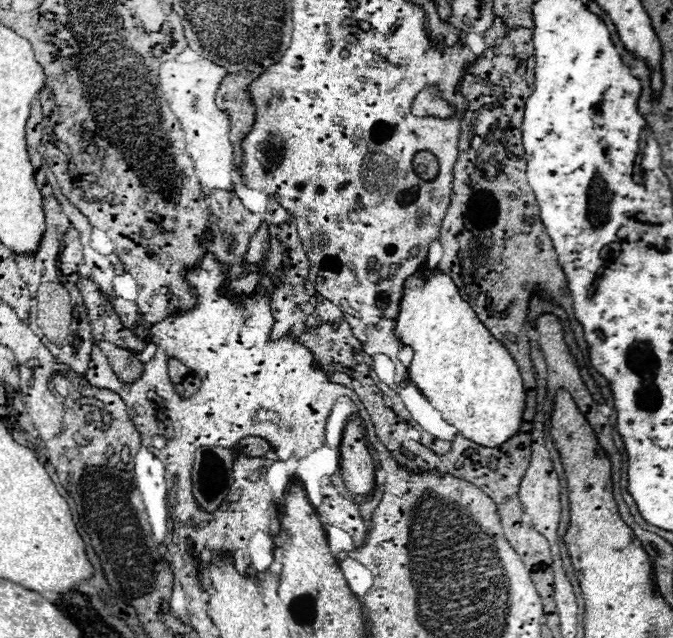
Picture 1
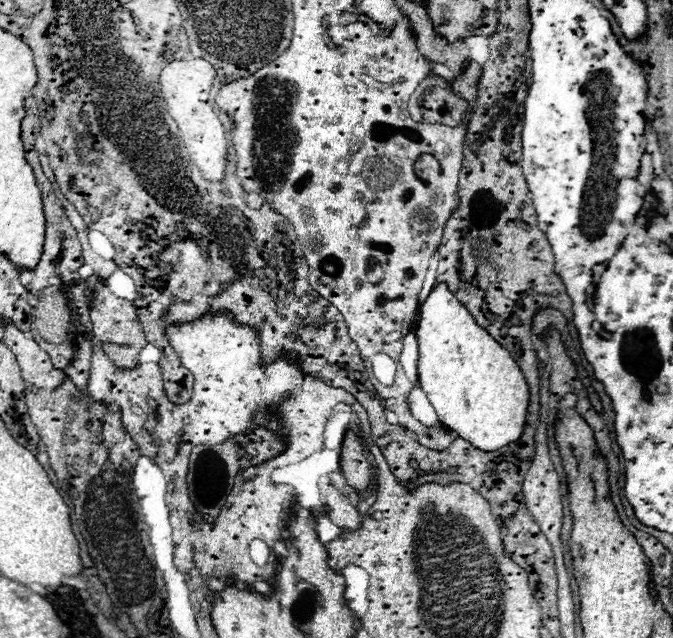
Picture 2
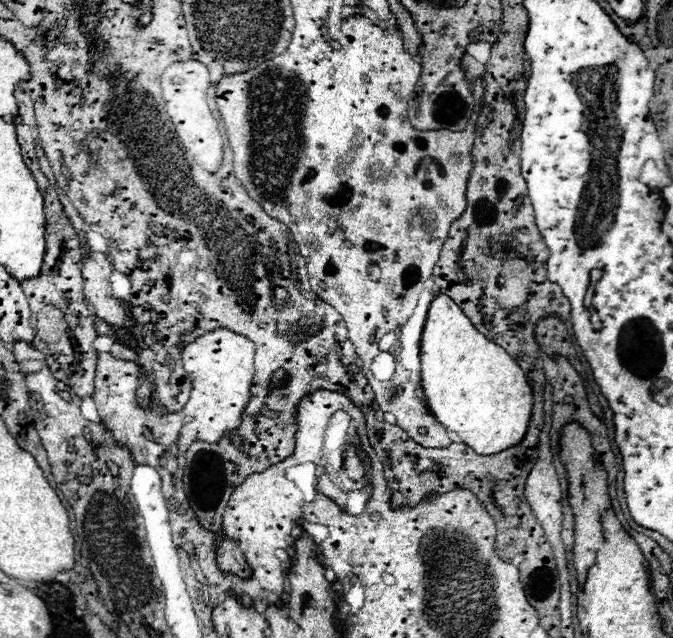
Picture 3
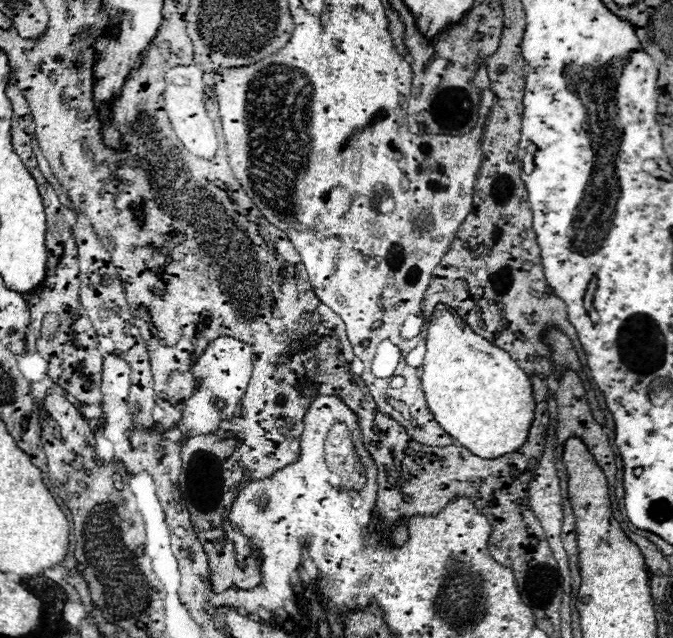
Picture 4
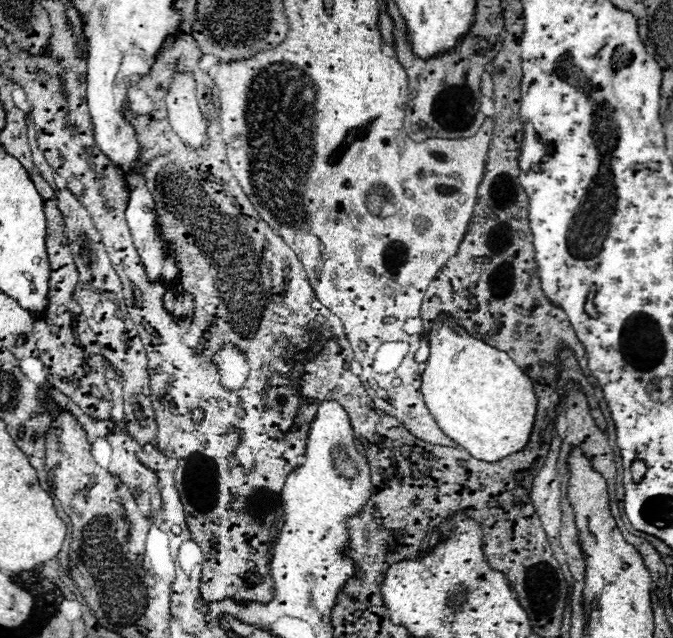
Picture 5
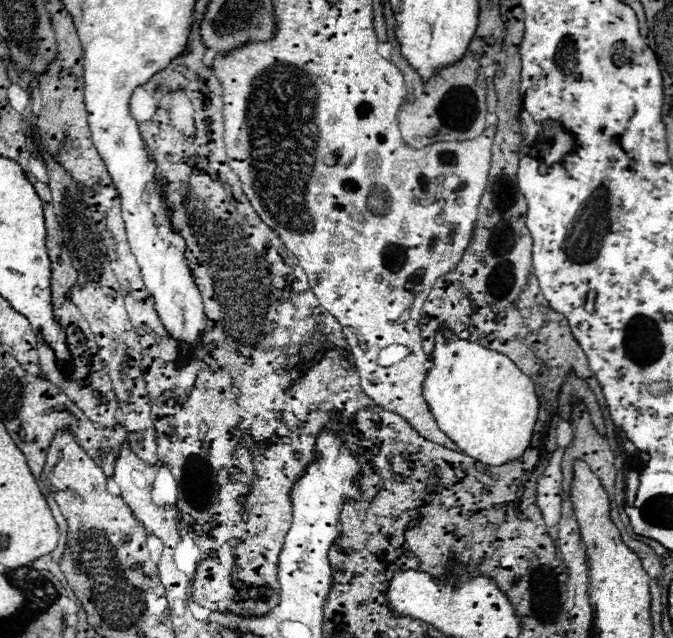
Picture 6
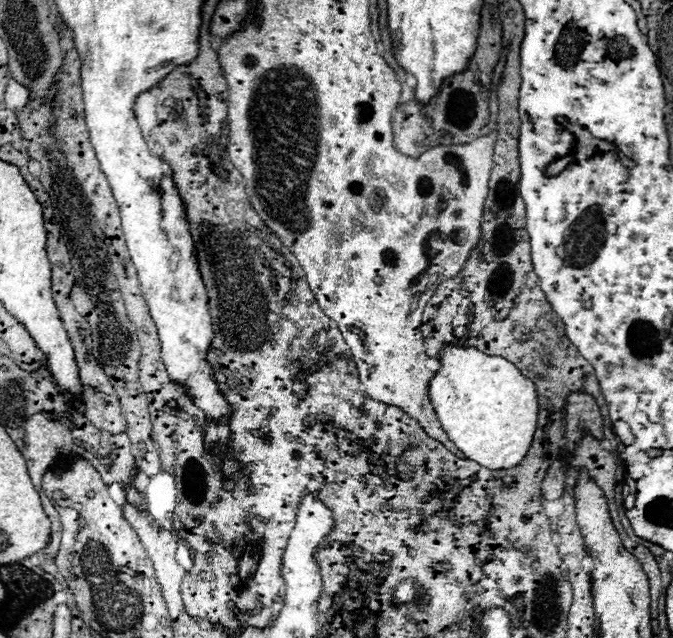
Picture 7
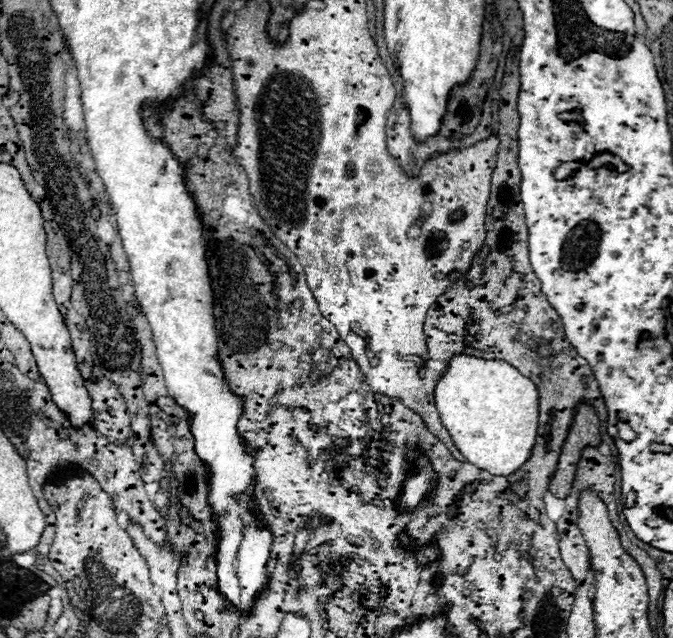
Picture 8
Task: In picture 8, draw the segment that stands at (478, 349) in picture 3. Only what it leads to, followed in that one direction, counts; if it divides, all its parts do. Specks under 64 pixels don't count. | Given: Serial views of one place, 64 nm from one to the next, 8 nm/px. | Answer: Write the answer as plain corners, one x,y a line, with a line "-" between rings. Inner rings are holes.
454,356
436,386
436,408
462,456
494,476
510,476
532,454
538,430
538,388
510,364

